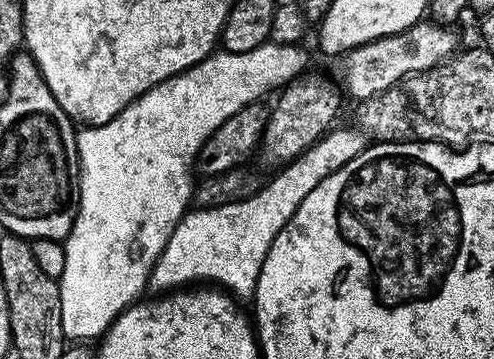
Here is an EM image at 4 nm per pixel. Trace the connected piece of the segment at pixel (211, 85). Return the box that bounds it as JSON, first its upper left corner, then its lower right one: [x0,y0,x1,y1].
[57,40,307,343]

